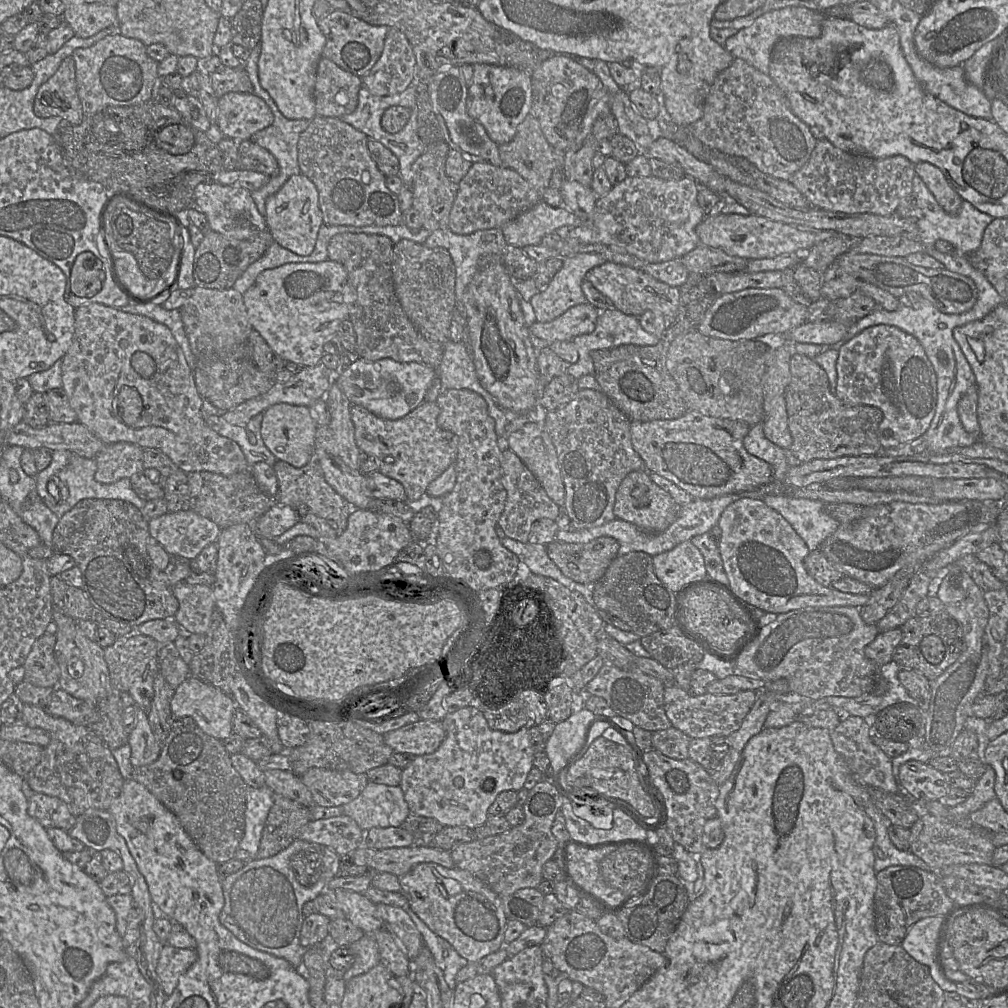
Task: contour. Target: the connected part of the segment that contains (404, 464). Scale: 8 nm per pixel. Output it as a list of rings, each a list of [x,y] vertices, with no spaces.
[[[423,401],[403,418],[388,420],[376,416],[362,406],[352,405],[351,419],[355,428],[355,441],[361,452],[377,458],[379,471],[399,481],[410,501],[426,492],[429,484],[456,462],[458,437],[439,428],[436,402]]]

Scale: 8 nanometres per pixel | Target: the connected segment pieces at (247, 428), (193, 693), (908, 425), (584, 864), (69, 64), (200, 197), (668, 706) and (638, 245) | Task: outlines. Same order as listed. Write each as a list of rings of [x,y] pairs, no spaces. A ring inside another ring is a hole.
[[[263,414],[252,417],[246,425],[232,425],[220,415],[220,421],[214,431],[236,442],[245,455],[249,468],[258,462],[274,466],[277,458],[265,446],[261,437]]]
[[[193,675],[176,688],[170,707],[172,715],[191,717],[199,728],[214,738],[224,740],[233,733],[232,720],[237,706],[232,695]]]
[[[876,325],[868,327],[841,345],[841,347],[838,350],[836,371],[837,371],[837,384],[836,384],[835,395],[842,403],[848,406],[869,405],[869,406],[874,406],[881,410],[883,418],[878,426],[878,439],[881,444],[882,450],[895,448],[904,445],[906,443],[909,443],[914,439],[922,436],[928,430],[936,411],[937,379],[933,366],[930,363],[929,359],[927,358],[923,347],[914,336],[902,331],[901,329],[895,326],[890,326],[890,325]]]
[[[571,845],[565,853],[567,878],[583,893],[592,896],[606,909],[617,907],[625,896],[599,876],[599,863],[614,851],[612,847],[584,849]]]
[[[71,56],[66,57],[57,71],[38,89],[34,99],[34,113],[41,118],[61,117],[67,125],[79,125],[85,115],[77,93],[75,62]]]
[[[204,182],[196,186],[194,194],[195,207],[207,217],[210,230],[239,240],[248,240],[268,230],[265,218],[259,213],[251,192],[243,187]]]
[[[677,685],[666,686],[664,689],[664,710],[672,726],[690,738],[710,736],[728,736],[738,730],[742,721],[754,705],[756,692],[743,690],[735,694],[694,695],[687,693]]]
[[[653,175],[648,177],[627,177],[613,186],[611,191],[596,201],[591,224],[580,224],[563,232],[563,238],[576,239],[584,244],[604,244],[616,246],[636,256],[647,264],[680,259],[700,245],[696,234],[697,225],[706,214],[698,203],[699,184],[685,175],[681,179],[662,179]]]

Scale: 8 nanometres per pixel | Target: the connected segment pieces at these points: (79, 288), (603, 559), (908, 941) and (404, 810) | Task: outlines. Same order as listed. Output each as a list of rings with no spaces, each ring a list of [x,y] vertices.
[[[82,252],[75,258],[70,275],[73,294],[92,297],[102,289],[104,280],[103,263],[92,252]]]
[[[599,537],[588,543],[554,540],[546,546],[549,558],[568,578],[581,584],[596,583],[617,557],[619,543],[612,537]]]
[[[941,915],[923,918],[908,931],[901,946],[917,962],[927,966],[935,982],[944,992],[961,994],[961,987],[946,980],[934,961],[935,940],[941,922]]]
[[[369,782],[361,794],[343,805],[343,814],[354,819],[362,830],[372,827],[400,827],[411,815],[400,785]]]

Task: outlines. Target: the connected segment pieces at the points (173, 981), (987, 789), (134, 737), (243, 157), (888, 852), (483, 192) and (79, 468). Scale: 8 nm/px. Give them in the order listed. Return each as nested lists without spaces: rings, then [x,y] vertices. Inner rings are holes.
[[[170,945],[162,946],[156,972],[167,997],[173,993],[180,977],[197,959],[196,949],[179,949]]]
[[[986,765],[984,774],[977,780],[967,799],[954,807],[948,808],[950,815],[954,818],[969,818],[971,813],[996,798],[994,785],[995,771],[992,767]]]
[[[137,708],[136,714],[136,725],[128,735],[128,744],[131,748],[130,761],[133,767],[149,765],[156,761],[163,746],[152,732],[148,712]]]
[[[243,140],[238,144],[236,170],[252,170],[271,177],[278,174],[279,165],[268,150],[251,140]]]
[[[869,801],[867,814],[872,819],[876,831],[876,839],[873,845],[875,856],[874,870],[876,873],[895,865],[913,866],[924,871],[933,870],[910,850],[901,851],[896,848],[888,835],[889,821],[874,805],[873,801]]]
[[[486,162],[473,163],[458,183],[457,195],[449,215],[448,228],[458,235],[469,235],[480,230],[501,229],[540,201],[540,192],[516,171]]]
[[[54,450],[52,452],[52,461],[47,468],[40,471],[36,476],[37,491],[39,497],[50,508],[58,518],[71,510],[79,501],[83,499],[118,499],[127,501],[140,510],[145,506],[146,501],[138,496],[131,485],[130,478],[123,478],[111,484],[103,484],[95,479],[97,471],[97,462],[94,458],[87,459],[77,455],[69,450]],[[53,475],[57,475],[68,487],[69,496],[66,500],[56,501],[49,493],[48,481]]]

